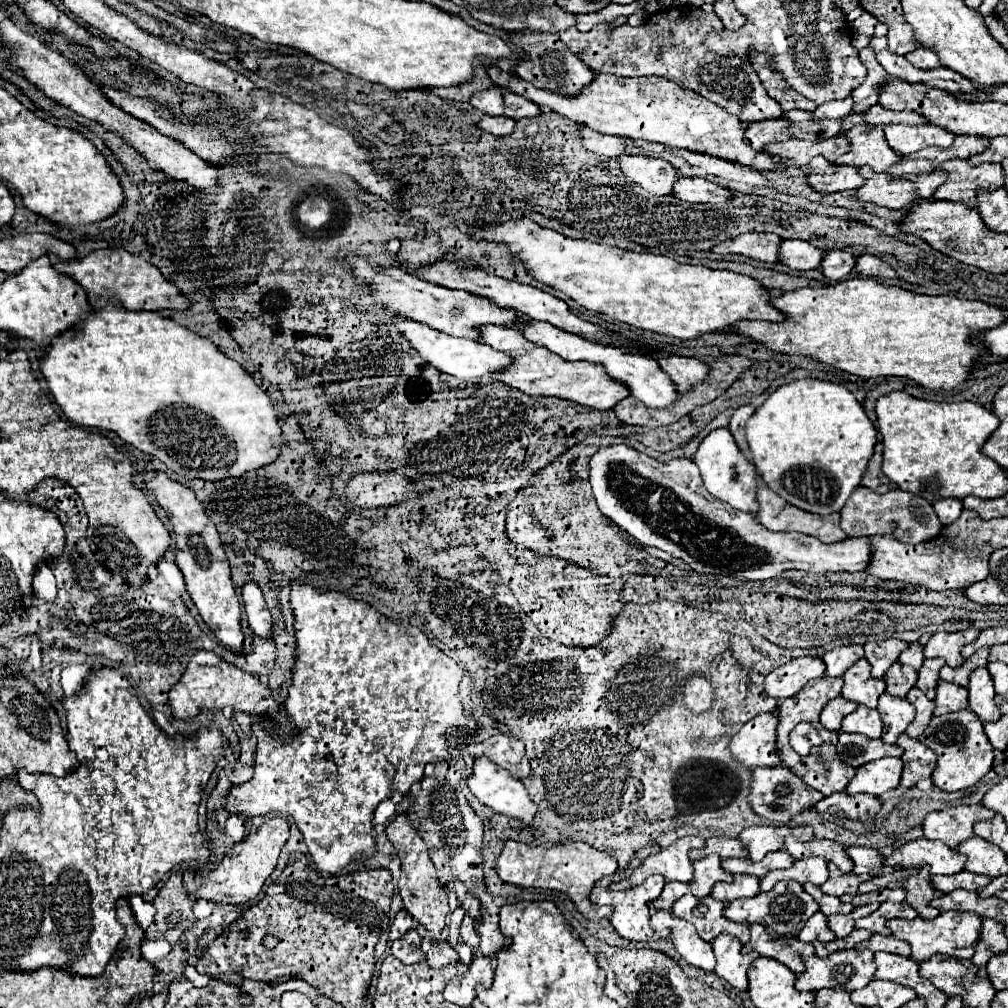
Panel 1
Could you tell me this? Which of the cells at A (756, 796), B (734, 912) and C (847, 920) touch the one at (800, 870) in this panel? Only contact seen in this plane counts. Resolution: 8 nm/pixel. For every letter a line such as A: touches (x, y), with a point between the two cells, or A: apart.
A: apart
B: touches (780, 881)
C: apart

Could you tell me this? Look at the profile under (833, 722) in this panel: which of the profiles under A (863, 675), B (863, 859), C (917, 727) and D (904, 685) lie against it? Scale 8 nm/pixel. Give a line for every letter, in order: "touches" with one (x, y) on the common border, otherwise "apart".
A: touches (849, 700)
B: apart
C: apart
D: apart

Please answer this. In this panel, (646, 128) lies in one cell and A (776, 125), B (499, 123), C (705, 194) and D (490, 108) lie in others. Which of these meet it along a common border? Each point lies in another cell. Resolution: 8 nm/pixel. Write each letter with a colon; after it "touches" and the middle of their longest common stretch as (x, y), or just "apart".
A: touches (749, 143)
B: touches (510, 117)
C: apart
D: touches (503, 97)

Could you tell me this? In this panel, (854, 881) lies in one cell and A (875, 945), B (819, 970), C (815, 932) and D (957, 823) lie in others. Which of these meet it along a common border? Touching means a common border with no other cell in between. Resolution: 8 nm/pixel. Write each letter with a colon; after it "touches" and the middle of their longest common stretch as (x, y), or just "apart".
A: apart
B: apart
C: apart
D: apart

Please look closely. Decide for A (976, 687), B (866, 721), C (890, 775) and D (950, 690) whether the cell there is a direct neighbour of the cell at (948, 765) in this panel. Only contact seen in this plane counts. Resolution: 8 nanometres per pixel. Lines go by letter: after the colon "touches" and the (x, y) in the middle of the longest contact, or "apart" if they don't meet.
A: touches (976, 715)
B: apart
C: apart
D: touches (950, 711)

